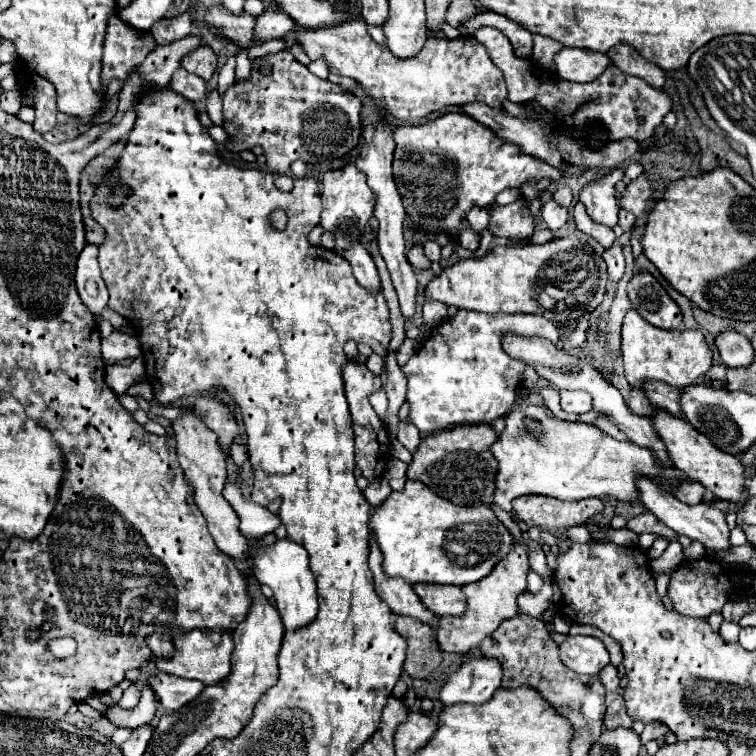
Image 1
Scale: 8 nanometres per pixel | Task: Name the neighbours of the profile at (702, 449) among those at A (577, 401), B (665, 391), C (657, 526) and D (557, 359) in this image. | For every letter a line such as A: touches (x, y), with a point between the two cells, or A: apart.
A: apart
B: touches (668, 411)
C: apart
D: touches (660, 439)

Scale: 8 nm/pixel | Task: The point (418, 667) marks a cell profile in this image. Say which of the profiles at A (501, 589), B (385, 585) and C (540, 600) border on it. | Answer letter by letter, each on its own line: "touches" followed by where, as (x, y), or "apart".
A: touches (436, 640)
B: touches (416, 619)
C: apart

